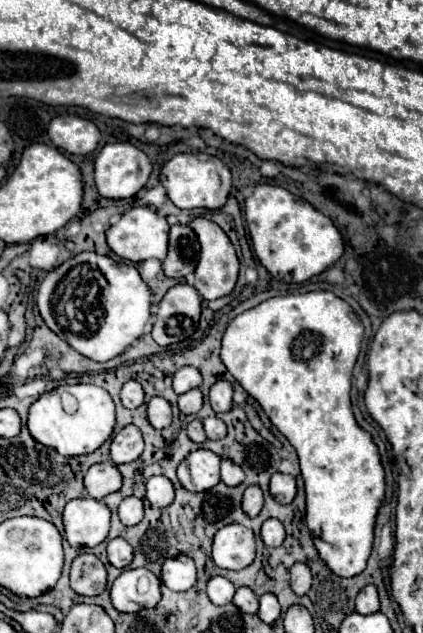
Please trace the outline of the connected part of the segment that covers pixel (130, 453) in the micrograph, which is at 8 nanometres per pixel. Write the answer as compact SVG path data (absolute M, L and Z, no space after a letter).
M128 425L118 435L114 435L110 445L110 461L114 465L130 463L130 461L136 461L142 451L144 451L142 433L134 425Z

